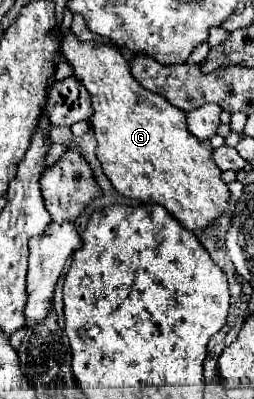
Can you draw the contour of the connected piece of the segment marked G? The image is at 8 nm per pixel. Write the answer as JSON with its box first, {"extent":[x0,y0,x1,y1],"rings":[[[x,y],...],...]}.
{"extent":[62,32,230,234],"rings":[[[68,32],[62,36],[62,54],[92,96],[94,114],[90,124],[98,140],[98,160],[112,186],[130,200],[162,204],[194,234],[216,226],[228,208],[230,190],[222,182],[222,170],[212,158],[212,144],[188,132],[186,112],[142,88],[130,74],[128,60],[120,50],[100,42],[80,42]]]}

